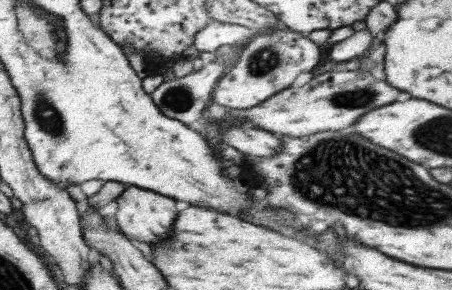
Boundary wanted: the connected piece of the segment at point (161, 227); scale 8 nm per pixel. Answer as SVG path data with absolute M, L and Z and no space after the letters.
M135 186L126 188L125 193L118 197L117 204L119 208L117 209L116 219L120 230L134 239L140 239L140 241L146 241L146 243L152 243L152 245L170 237L172 225L174 225L178 213L180 213L178 207L176 207L178 205L177 200Z

